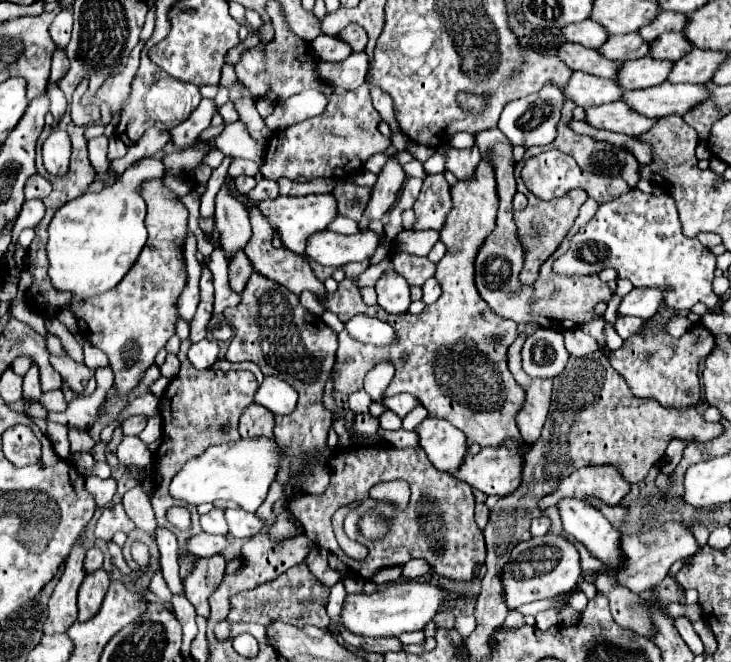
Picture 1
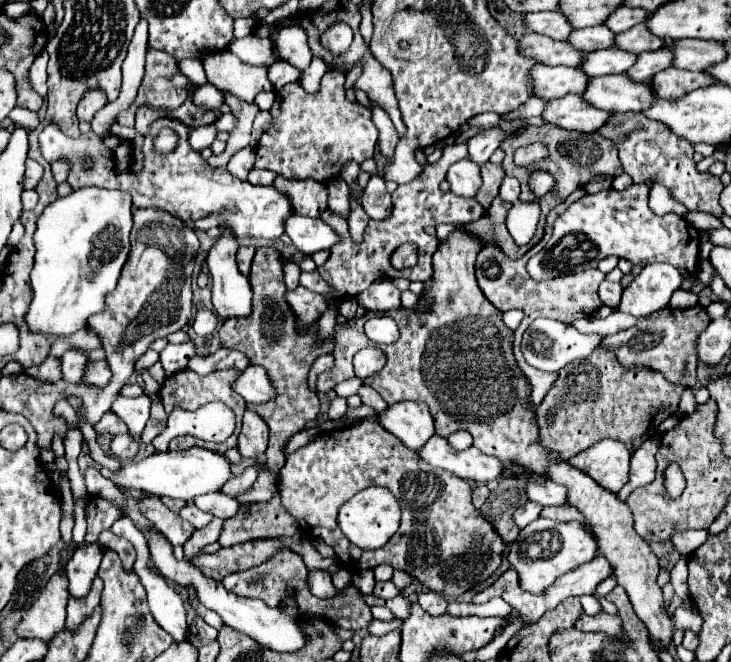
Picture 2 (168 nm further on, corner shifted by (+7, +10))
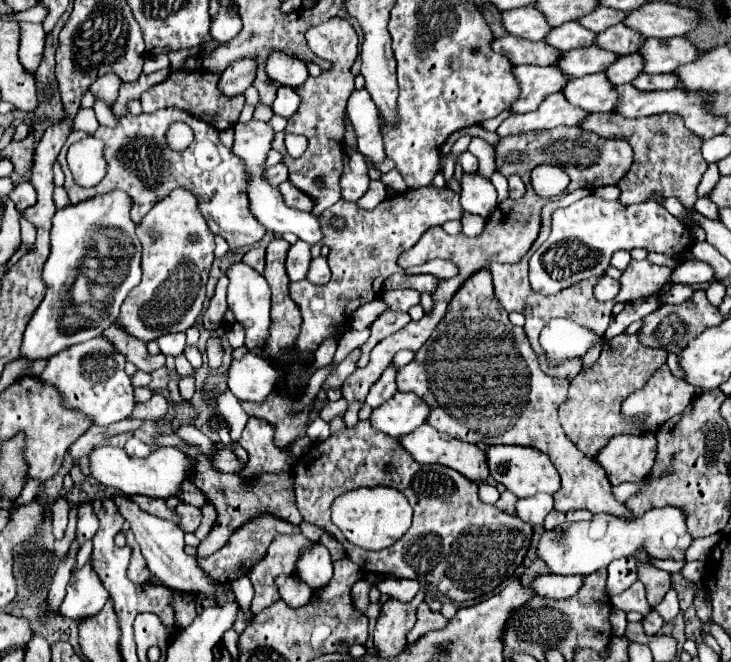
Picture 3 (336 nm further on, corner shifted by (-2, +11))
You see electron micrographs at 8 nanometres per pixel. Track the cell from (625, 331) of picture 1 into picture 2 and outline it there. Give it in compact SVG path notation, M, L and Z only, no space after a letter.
M603 280L601 286L599 286L599 298L601 298L601 302L603 302L605 306L617 310L617 306L619 306L619 298L621 298L621 290L623 290L621 284Z

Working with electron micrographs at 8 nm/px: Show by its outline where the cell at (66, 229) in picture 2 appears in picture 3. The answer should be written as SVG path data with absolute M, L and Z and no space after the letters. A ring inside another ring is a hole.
M112 191L78 205L68 205L54 215L52 251L44 265L44 281L48 291L24 333L20 359L26 361L26 367L22 375L34 375L32 365L36 361L50 359L72 345L94 339L116 323L124 297L142 277L142 245L136 237L134 221L128 215L130 207L132 201L126 193ZM78 275L88 279L92 295L92 299L82 303L76 301L70 291Z

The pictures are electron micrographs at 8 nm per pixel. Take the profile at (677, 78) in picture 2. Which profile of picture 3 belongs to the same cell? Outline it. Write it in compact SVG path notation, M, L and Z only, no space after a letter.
M642 73L640 77L636 77L636 81L632 81L632 85L636 85L636 89L640 91L660 91L660 89L674 89L678 83L674 73L668 75L648 75Z

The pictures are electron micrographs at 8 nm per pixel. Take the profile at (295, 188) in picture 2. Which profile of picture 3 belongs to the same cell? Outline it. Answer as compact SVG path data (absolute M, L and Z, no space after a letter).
M284 181L280 187L280 193L284 197L284 203L292 209L298 209L298 211L312 211L314 207L314 201L310 197L306 197L300 189L296 189L294 185L290 185L290 181Z

